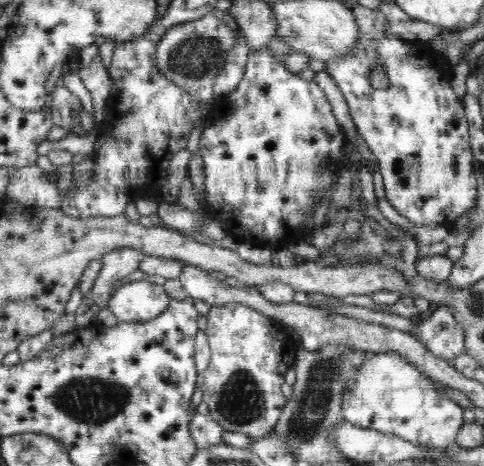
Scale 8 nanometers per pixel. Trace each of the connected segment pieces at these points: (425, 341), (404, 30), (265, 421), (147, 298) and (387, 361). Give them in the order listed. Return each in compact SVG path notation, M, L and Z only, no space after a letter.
M439 304L428 319L418 322L415 329L417 339L434 356L448 361L462 354L464 329L445 304Z
M394 1L384 2L378 8L388 21L388 34L397 38L408 38L408 41L428 41L436 35L443 34L446 29L416 20Z
M238 302L212 306L207 314L205 333L211 348L211 360L208 370L203 373L202 401L210 409L209 416L225 431L243 433L253 440L273 432L282 418L284 406L288 404L281 386L285 383L287 371L293 366L296 355L299 354L299 344L275 319Z
M142 278L117 288L109 299L109 308L122 322L148 322L170 306L164 285Z
M370 352L366 362L357 368L353 386L344 394L342 410L345 420L360 428L393 434L426 448L448 448L465 424L465 410L454 400L444 398L440 388L446 388L446 385L432 381L399 354Z

